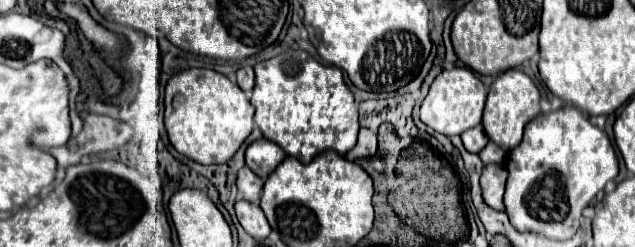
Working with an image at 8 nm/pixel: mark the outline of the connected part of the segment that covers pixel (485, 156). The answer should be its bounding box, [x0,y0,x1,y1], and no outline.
[479,142,505,164]

